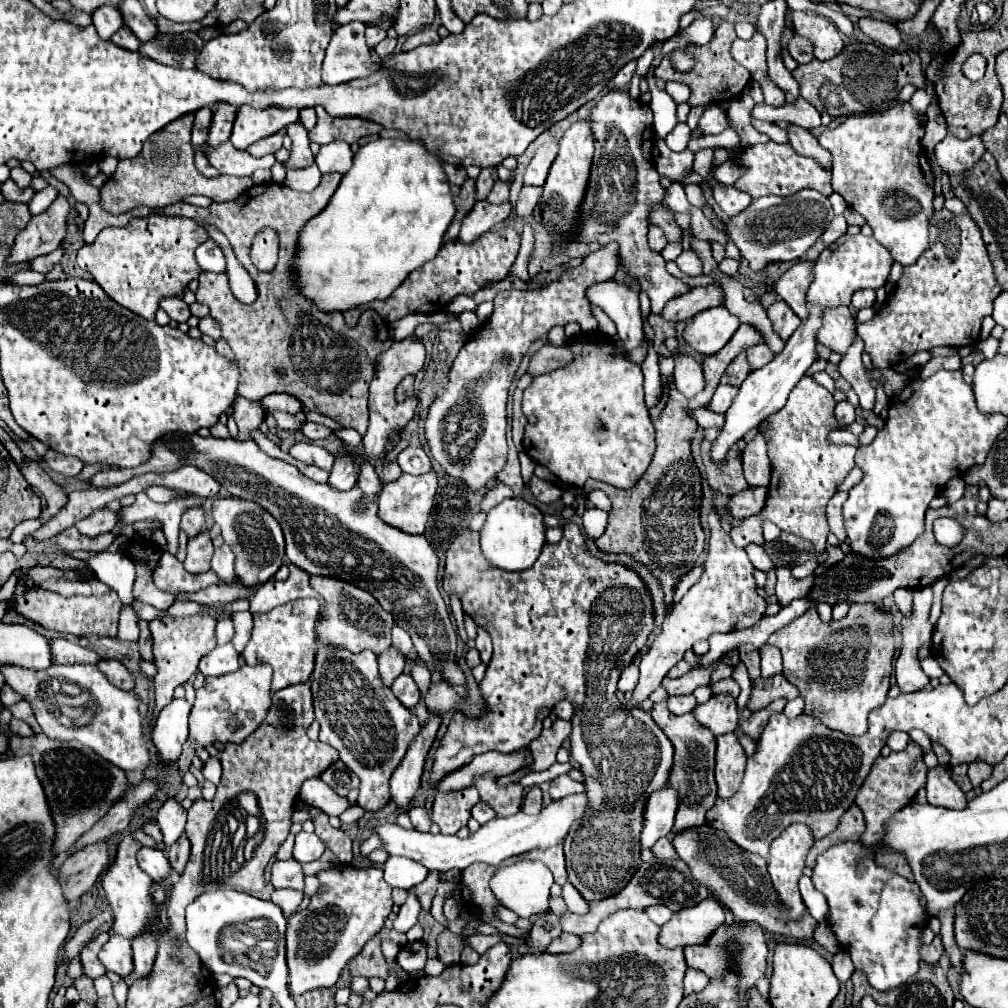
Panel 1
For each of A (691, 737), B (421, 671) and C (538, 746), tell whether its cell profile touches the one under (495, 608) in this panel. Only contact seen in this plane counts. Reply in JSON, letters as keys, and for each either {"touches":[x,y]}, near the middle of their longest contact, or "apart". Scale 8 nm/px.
{"A":{"touches":[668,740]},"B":"apart","C":{"touches":[535,738]}}

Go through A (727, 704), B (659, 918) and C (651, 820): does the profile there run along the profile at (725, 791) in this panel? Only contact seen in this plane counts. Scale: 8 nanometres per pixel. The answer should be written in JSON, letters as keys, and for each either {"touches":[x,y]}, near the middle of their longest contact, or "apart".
{"A":{"touches":[725,734]},"B":"apart","C":"apart"}

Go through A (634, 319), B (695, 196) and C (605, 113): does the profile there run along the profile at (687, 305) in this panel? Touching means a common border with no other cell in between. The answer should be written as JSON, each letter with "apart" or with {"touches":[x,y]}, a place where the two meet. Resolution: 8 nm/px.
{"A":"apart","B":"apart","C":{"touches":[672,297]}}

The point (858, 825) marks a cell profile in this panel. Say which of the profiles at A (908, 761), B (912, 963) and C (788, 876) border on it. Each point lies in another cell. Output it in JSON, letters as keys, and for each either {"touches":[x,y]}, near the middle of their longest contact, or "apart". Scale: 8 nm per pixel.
{"A":{"touches":[863,817]},"B":{"touches":[833,846]},"C":{"touches":[808,852]}}

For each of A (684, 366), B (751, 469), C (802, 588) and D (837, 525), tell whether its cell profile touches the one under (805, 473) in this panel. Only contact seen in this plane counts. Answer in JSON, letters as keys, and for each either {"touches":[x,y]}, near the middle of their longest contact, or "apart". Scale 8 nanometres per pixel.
{"A":"apart","B":{"touches":[768,456]},"C":{"touches":[799,578]},"D":{"touches":[825,512]}}

